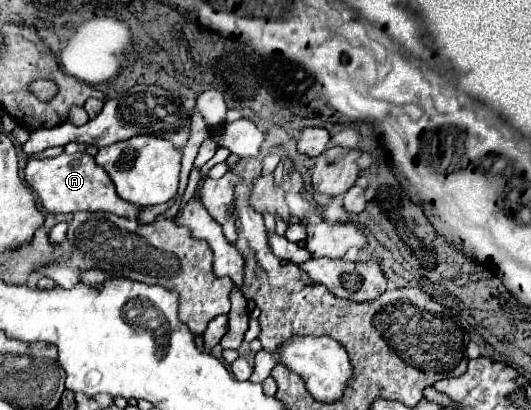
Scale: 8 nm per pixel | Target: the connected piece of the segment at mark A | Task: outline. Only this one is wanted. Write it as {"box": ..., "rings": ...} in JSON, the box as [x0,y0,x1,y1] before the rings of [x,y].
{"box":[25,153,143,219],"rings":[[[61,153],[55,159],[29,159],[25,167],[25,181],[31,189],[35,189],[41,205],[49,213],[77,213],[77,211],[107,211],[127,219],[139,219],[139,211],[143,207],[135,207],[129,201],[123,201],[109,175],[95,165],[93,157],[87,153],[65,155]]]}

